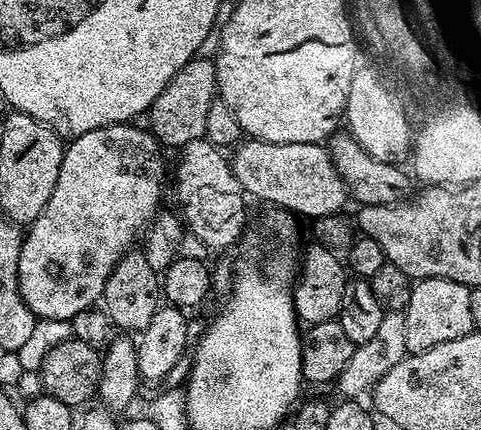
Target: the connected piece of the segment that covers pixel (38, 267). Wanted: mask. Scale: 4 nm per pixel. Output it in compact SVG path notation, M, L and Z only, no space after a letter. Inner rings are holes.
M133 122L108 124L106 128L93 128L89 132L83 132L81 137L68 141L63 154L63 162L59 166L59 182L55 182L55 190L51 190L51 198L47 198L47 206L43 206L43 214L39 214L39 218L35 218L35 222L28 225L19 250L19 272L17 274L19 294L23 302L39 318L71 321L80 311L94 307L104 297L105 283L111 270L120 262L122 256L134 247L133 239L136 238L137 231L141 232L159 212L157 203L161 200L161 179L165 176L165 164L161 161L163 148L158 144L157 137L152 131L144 127L143 129L136 128L135 125L136 123Z

